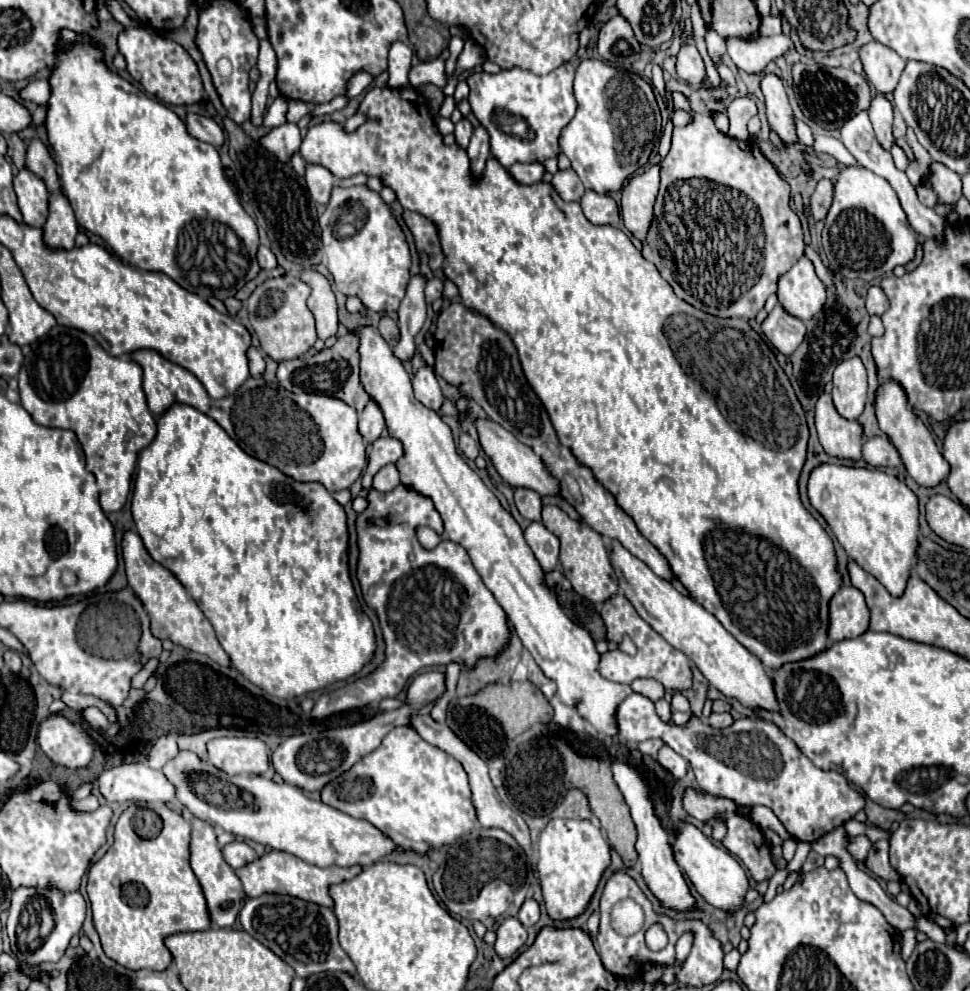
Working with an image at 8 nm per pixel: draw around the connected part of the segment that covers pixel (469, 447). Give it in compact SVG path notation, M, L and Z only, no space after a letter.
M462 433L462 435L460 435L458 447L460 447L460 451L462 451L470 461L474 461L474 459L478 457L478 443L476 443L468 433Z

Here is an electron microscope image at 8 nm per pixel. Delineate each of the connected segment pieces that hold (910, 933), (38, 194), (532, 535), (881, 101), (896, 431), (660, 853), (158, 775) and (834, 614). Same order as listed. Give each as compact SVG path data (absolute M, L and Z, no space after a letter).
M906 929L902 933L902 959L904 961L912 955L914 947L916 947L916 933L918 933L918 929Z
M20 169L20 173L14 177L14 191L24 223L42 227L48 217L48 191L44 181L32 175L28 169Z
M530 523L524 529L524 539L530 545L536 561L540 563L540 567L544 571L552 571L558 565L558 537L554 533L550 533L542 523Z
M876 95L872 99L870 109L868 109L870 121L872 121L874 131L876 131L876 139L886 151L890 151L890 147L894 143L894 137L892 137L892 111L894 111L894 105L886 99L886 95Z
M882 383L878 397L876 397L876 417L880 429L890 437L892 445L898 449L908 475L922 487L936 487L940 481L944 481L950 473L948 461L942 457L942 453L936 447L936 441L928 427L912 413L912 407L908 407L904 389L898 383Z
M616 759L612 761L612 775L614 775L614 781L618 783L628 807L630 807L630 813L632 813L632 819L636 823L636 829L638 829L638 843L636 843L636 851L638 851L638 857L640 857L640 863L642 863L642 875L650 887L650 891L664 903L664 907L672 907L672 909L692 909L694 907L694 897L690 895L688 891L688 885L686 885L686 879L674 859L674 853L672 853L672 843L670 843L670 835L666 833L666 829L662 827L660 819L656 817L656 811L654 811L654 803L652 803L652 791L650 791L650 785L648 781L644 779L642 771L638 771L636 767L628 765L624 759Z
M130 763L112 767L98 777L98 789L106 801L174 801L174 787L164 779L162 771L150 769L146 763Z
M842 587L830 603L830 641L842 641L862 635L870 625L870 609L862 591Z

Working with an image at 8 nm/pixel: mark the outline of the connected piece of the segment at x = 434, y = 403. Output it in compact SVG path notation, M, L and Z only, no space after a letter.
M424 365L422 369L418 369L412 377L412 387L414 387L414 397L434 409L434 411L440 411L440 405L444 401L444 395L442 395L442 389L436 381L436 375L434 375L434 369L430 365Z

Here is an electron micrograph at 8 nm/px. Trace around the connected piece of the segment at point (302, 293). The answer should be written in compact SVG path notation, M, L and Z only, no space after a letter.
M276 277L262 283L254 297L246 301L248 321L260 341L262 351L276 363L284 359L296 359L304 355L316 341L316 329L312 313L306 307L306 299L310 295L310 287L298 277Z

